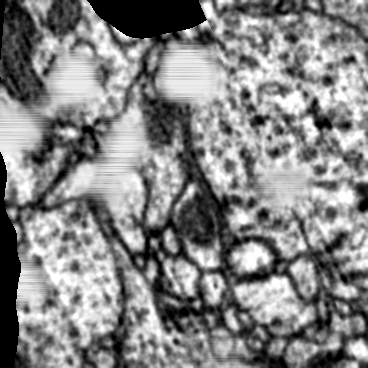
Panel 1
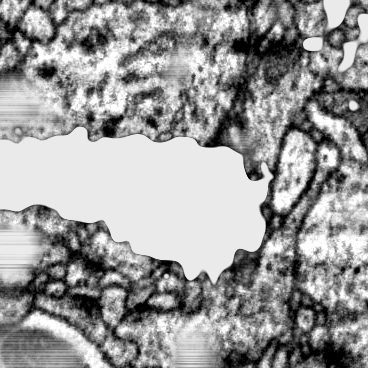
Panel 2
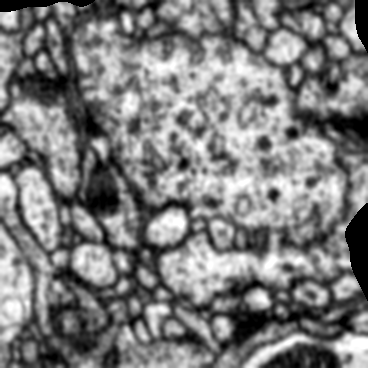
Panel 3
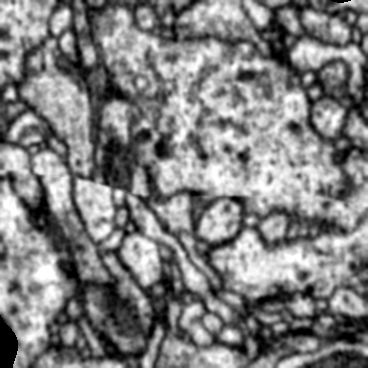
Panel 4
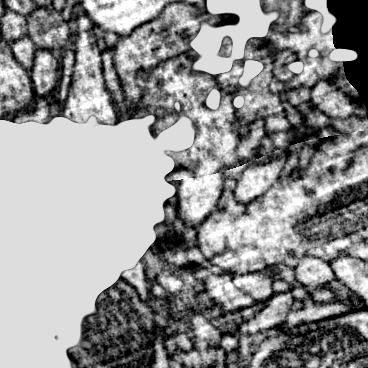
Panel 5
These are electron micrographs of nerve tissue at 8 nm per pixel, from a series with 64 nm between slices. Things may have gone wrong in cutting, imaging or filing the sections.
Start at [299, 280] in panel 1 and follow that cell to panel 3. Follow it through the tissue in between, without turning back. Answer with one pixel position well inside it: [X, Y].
[222, 235]

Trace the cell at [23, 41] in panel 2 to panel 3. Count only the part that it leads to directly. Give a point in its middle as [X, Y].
[296, 73]

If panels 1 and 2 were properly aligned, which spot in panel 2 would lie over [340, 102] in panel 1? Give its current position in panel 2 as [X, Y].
[74, 82]

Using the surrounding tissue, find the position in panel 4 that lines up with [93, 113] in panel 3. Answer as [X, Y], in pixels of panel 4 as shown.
[114, 100]

